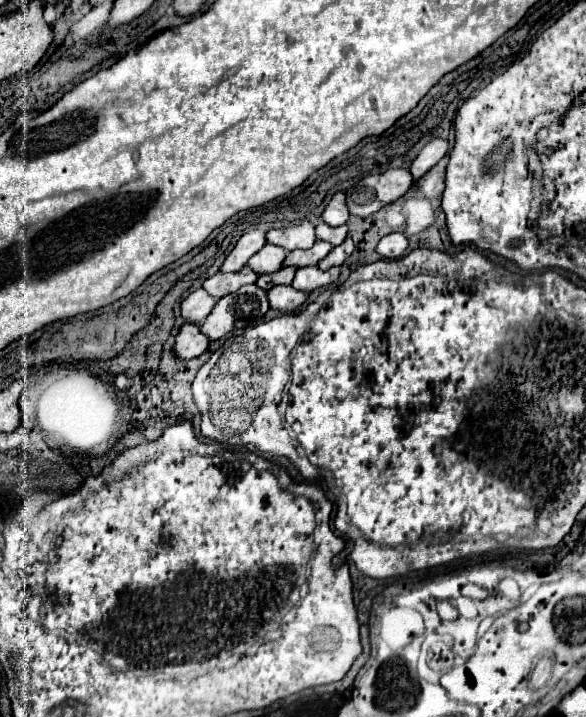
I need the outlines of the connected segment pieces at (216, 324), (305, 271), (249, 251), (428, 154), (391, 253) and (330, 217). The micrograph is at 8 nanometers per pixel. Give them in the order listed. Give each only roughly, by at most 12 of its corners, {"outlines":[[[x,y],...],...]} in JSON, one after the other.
{"outlines":[[[256,284],[216,302],[202,324],[210,340],[252,326],[268,312]],[[318,266],[298,268],[292,286],[312,292],[340,276],[340,268],[326,272]],[[264,230],[246,232],[222,264],[238,272],[266,244]],[[432,138],[410,166],[422,178],[448,152],[448,140]],[[388,234],[378,242],[378,252],[390,260],[402,258],[408,238]],[[336,192],[324,208],[322,220],[330,226],[348,222],[346,194]]]}

